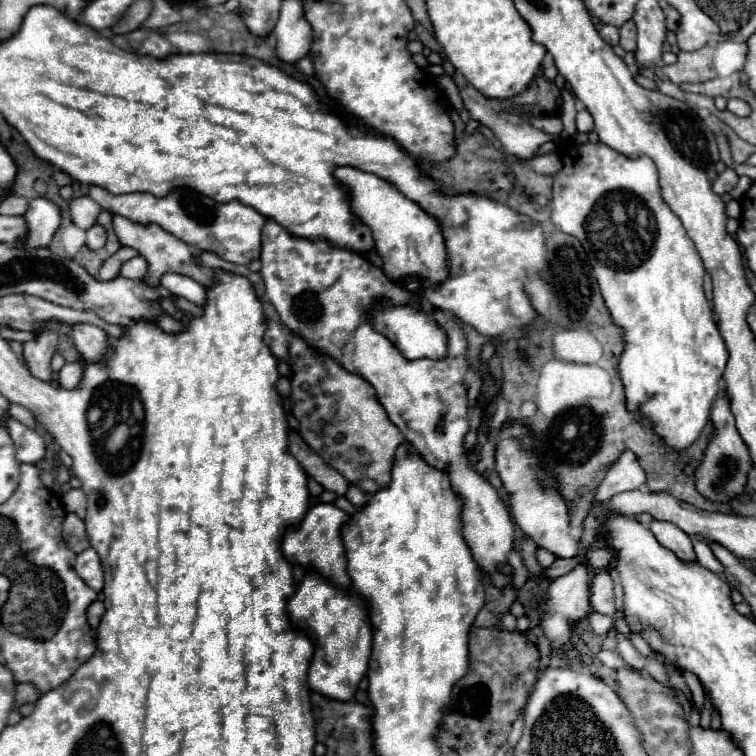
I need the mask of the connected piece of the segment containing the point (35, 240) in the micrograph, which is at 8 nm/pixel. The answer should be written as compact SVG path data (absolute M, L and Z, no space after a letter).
M37 197L29 203L23 219L27 223L27 239L23 239L21 245L27 249L39 249L51 243L51 237L61 223L61 213L53 201Z

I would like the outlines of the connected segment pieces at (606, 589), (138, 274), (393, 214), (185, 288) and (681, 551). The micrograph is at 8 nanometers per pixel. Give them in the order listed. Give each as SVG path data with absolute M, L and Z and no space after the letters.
M607 569L595 575L591 583L591 607L597 613L613 615L615 613L615 595L613 595L613 579Z
M137 255L137 257L129 259L129 261L125 261L125 265L121 269L121 275L129 277L129 279L143 279L147 275L147 269L149 269L147 261L141 255Z
M337 167L335 169L335 177L349 187L351 191L351 209L353 213L371 227L373 231L373 239L375 239L375 247L379 251L379 255L383 257L383 271L391 277L391 279L399 279L399 277L409 277L409 275L421 275L427 279L427 285L437 285L447 277L447 255L445 255L445 245L443 245L443 235L439 225L435 223L435 219L431 219L417 203L409 201L407 197L403 197L391 183L387 183L385 179L379 179L371 173L363 173L355 167Z
M165 273L159 283L165 289L169 289L173 295L179 295L179 297L195 303L195 305L205 305L205 289L189 277L183 277L177 273Z
M653 521L649 529L655 535L655 539L663 547L667 547L669 551L673 551L679 559L683 559L685 563L695 563L697 561L695 551L693 551L693 541L677 525L667 523L667 521Z

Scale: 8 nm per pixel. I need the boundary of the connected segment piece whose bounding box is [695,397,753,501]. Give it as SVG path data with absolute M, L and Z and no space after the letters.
M727 397L719 399L711 411L711 421L715 423L715 435L707 447L705 459L697 469L695 481L697 481L697 489L701 491L701 495L705 495L711 501L729 501L731 497L735 497L737 493L743 491L745 481L747 481L747 473L753 467L747 445L743 443L741 435L735 429L735 419L729 411L729 401Z

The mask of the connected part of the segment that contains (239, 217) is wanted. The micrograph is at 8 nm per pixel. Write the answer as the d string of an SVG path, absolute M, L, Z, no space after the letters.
M89 187L87 195L97 201L103 209L123 215L137 223L157 223L165 231L173 233L181 241L193 245L199 251L213 251L225 261L247 265L261 255L261 231L265 217L259 215L253 207L247 207L239 201L217 203L201 193L189 189L175 189L167 197L153 197L151 193L131 193L131 195L111 195L103 187Z

